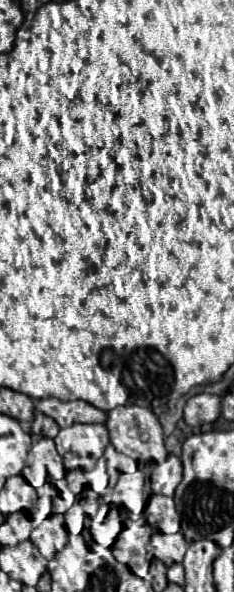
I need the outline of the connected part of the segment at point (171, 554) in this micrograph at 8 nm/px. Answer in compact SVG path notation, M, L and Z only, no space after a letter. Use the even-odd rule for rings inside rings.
M156 532L150 540L148 552L154 558L158 558L160 562L164 562L166 566L172 566L172 564L178 564L178 562L184 560L186 548L188 548L188 542L186 542L182 532L170 534L170 536L162 534L162 532Z

